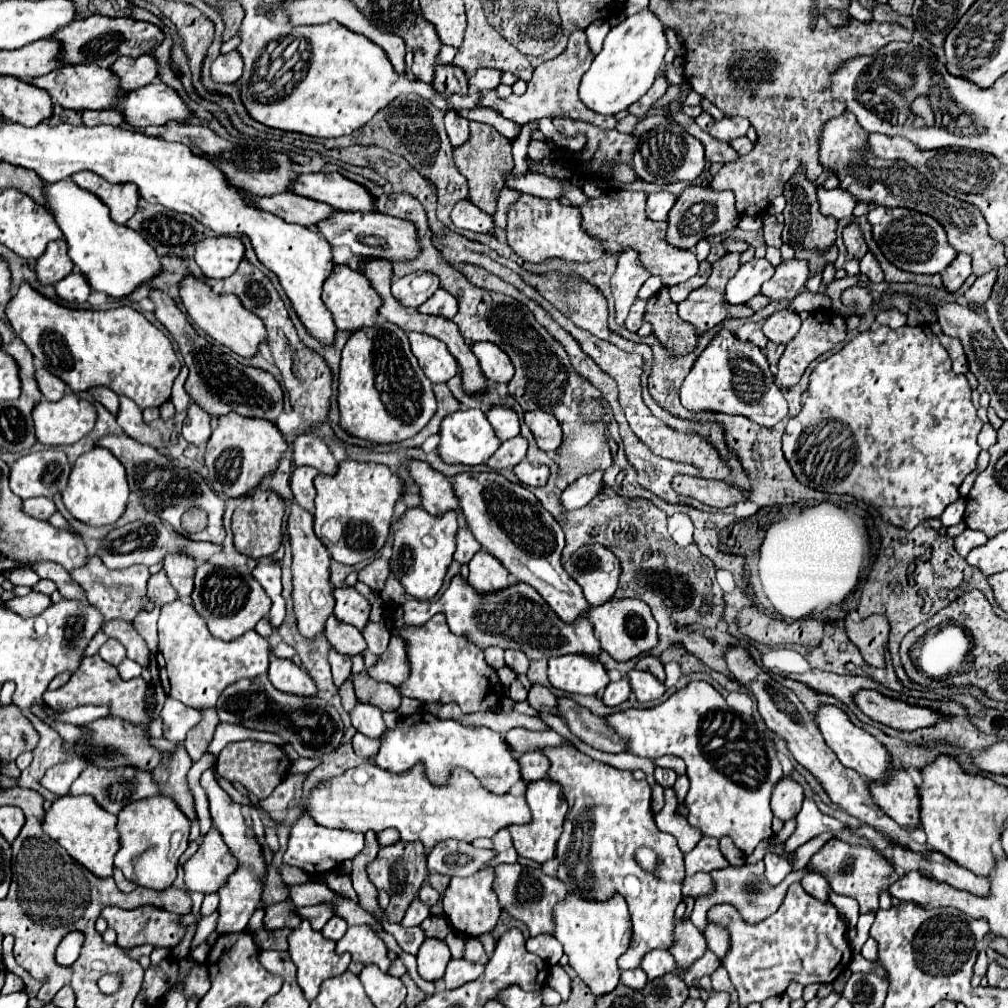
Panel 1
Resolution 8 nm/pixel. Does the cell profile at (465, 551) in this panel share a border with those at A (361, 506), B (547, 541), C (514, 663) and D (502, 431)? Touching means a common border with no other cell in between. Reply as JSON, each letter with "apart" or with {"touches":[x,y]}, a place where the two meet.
{"A":"apart","B":{"touches":[473,535]},"C":"apart","D":"apart"}

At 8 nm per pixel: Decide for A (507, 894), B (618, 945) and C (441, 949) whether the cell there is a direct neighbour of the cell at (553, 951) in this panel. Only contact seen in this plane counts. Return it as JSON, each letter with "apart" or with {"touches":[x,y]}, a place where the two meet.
{"A":{"touches":[542,934]},"B":{"touches":[560,943]},"C":"apart"}

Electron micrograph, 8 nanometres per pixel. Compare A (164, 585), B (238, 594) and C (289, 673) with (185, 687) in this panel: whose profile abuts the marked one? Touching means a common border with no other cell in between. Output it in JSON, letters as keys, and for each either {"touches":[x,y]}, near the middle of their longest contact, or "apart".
{"A":{"touches":[169,603]},"B":{"touches":[210,630]},"C":{"touches":[269,662]}}

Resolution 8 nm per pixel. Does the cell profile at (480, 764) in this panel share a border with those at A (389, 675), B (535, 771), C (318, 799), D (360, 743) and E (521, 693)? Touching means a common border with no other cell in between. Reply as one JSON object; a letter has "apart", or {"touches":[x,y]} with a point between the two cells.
{"A":"apart","B":{"touches":[518,768]},"C":{"touches":[448,778]},"D":{"touches":[379,748]},"E":"apart"}

